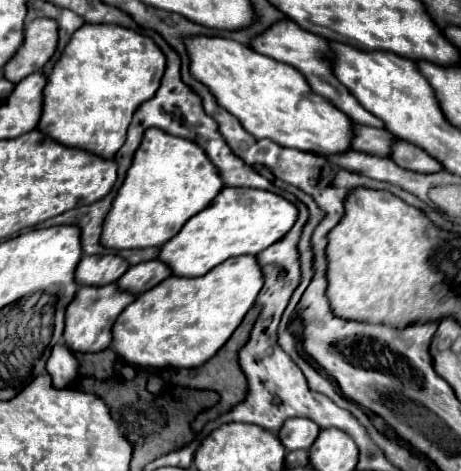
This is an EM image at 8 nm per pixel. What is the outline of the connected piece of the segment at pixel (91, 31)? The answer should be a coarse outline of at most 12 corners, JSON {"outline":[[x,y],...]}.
{"outline":[[119,25],[79,27],[37,129],[113,159],[165,55]]}

